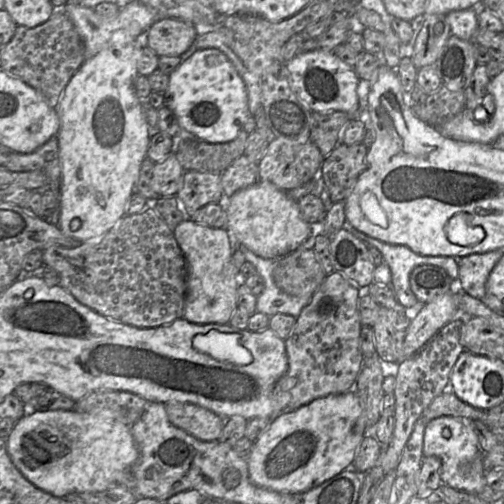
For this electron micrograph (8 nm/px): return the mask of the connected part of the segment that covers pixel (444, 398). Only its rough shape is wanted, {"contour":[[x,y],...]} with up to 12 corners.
{"contour":[[450,389],[432,400],[422,417],[465,417],[485,423],[486,411]]}

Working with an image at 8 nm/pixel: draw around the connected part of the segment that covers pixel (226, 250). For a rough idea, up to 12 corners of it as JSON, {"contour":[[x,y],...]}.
{"contour":[[184,219],[183,319],[228,324],[240,272],[224,228]]}

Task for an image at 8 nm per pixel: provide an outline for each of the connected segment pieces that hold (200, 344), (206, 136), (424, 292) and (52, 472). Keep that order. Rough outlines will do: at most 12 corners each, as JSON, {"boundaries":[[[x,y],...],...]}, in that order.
{"boundaries":[[[210,330],[195,335],[199,352],[243,365],[252,356],[238,333]],[[216,48],[169,75],[164,105],[209,143],[234,140],[245,83]],[[423,264],[410,274],[410,287],[422,304],[458,283],[441,267]],[[110,409],[35,411],[7,452],[37,488],[102,493],[139,458]]]}

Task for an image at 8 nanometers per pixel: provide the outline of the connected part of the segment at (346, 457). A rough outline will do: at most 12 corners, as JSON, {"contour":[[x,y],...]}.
{"contour":[[354,389],[272,418],[247,455],[256,486],[302,493],[368,433]]}

